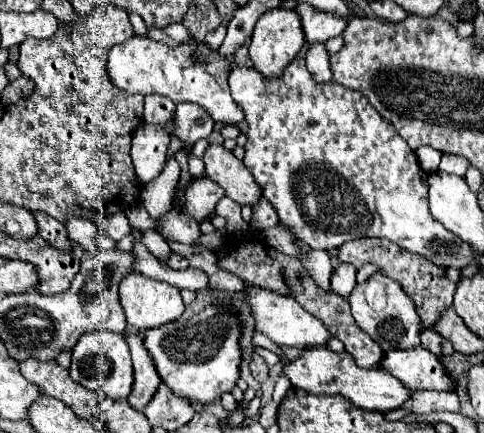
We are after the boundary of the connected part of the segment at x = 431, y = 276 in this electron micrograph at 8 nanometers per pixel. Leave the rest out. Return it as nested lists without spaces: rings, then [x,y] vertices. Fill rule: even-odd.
[[[359,238],[359,240],[351,240],[347,244],[343,244],[341,248],[337,248],[337,258],[345,264],[353,264],[355,268],[361,268],[363,264],[375,264],[379,266],[379,272],[401,282],[403,290],[411,296],[411,300],[415,302],[417,314],[423,322],[425,328],[435,326],[435,322],[439,320],[439,316],[443,314],[443,310],[451,308],[451,300],[457,288],[457,282],[451,282],[445,276],[445,268],[441,266],[433,266],[431,262],[427,262],[427,258],[421,258],[419,254],[411,254],[399,246],[395,246],[393,242],[387,240],[379,240],[379,238]]]

